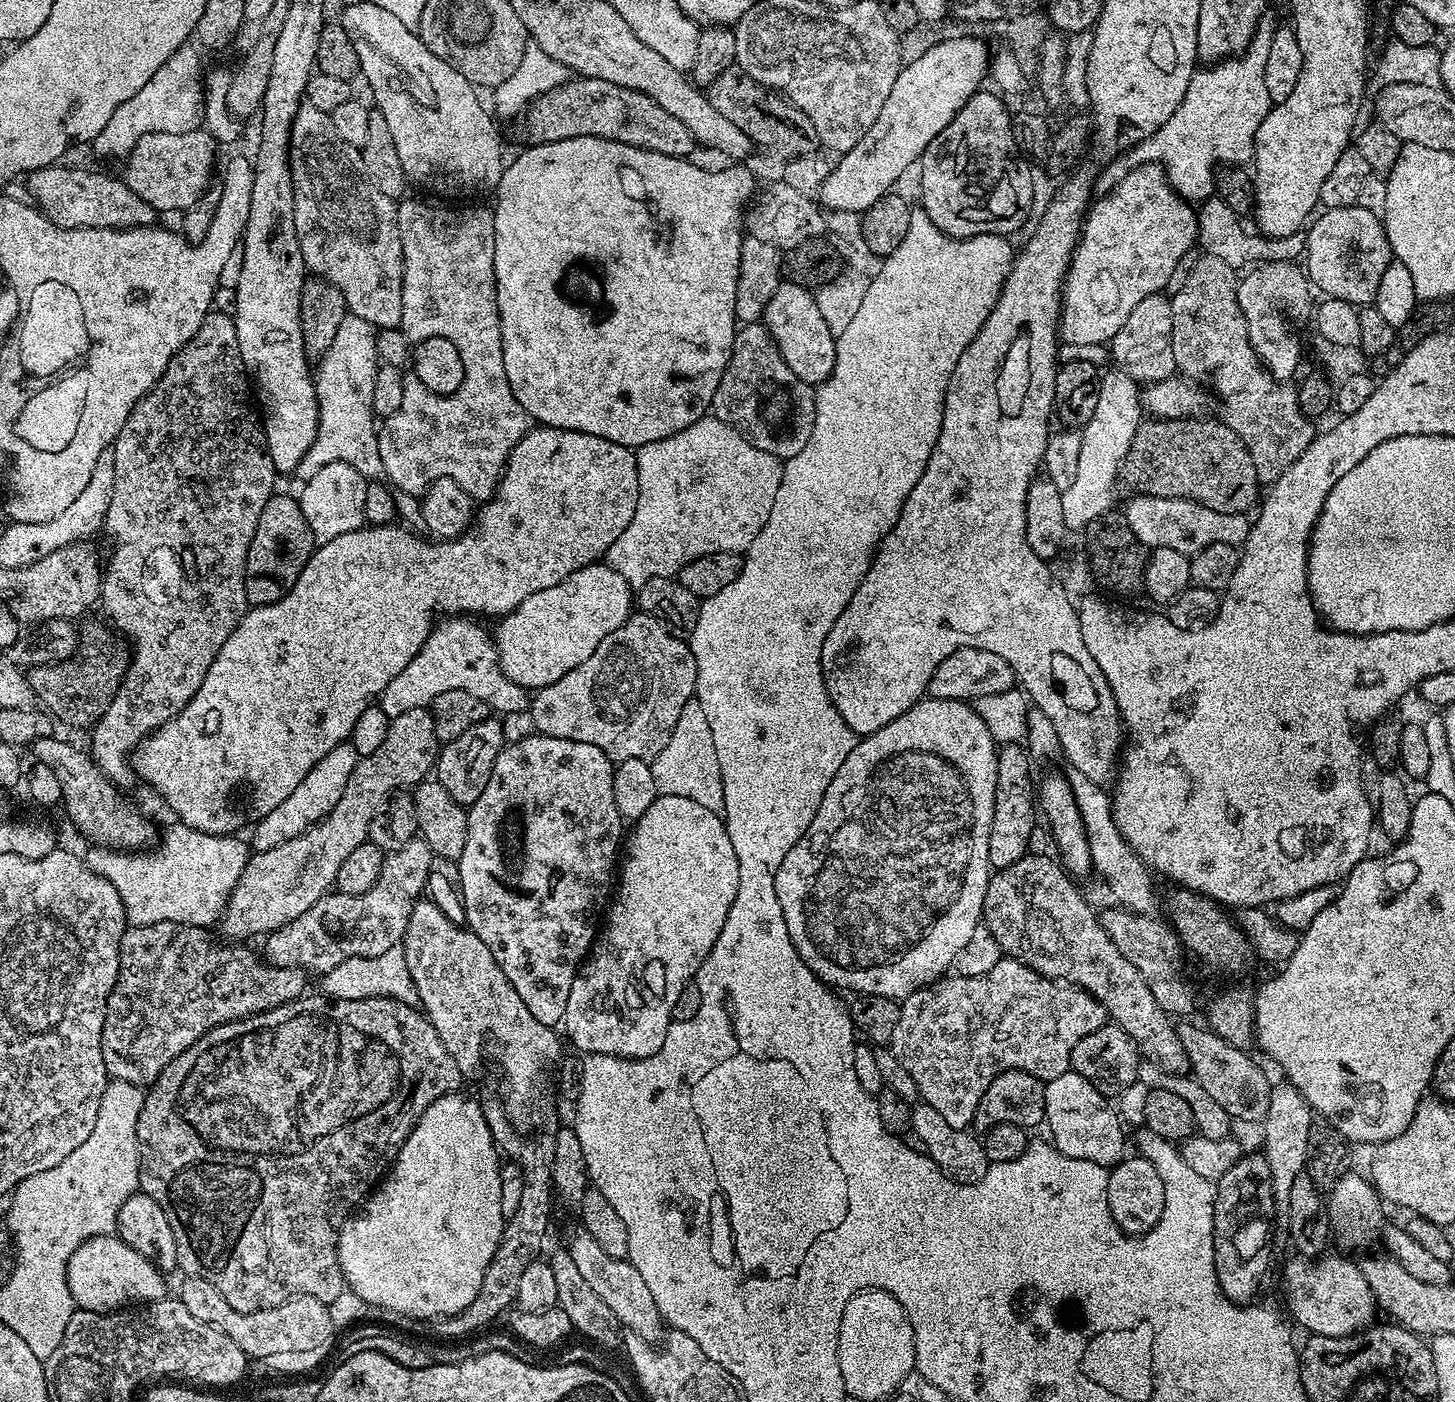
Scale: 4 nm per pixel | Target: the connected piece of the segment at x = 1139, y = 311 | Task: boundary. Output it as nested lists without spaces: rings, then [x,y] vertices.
[[[1164,294],[1142,298],[1142,302],[1138,302],[1138,306],[1130,310],[1130,318],[1122,322],[1122,330],[1114,334],[1110,342],[1111,348],[1112,356],[1116,359],[1115,367],[1126,373],[1132,380],[1149,385],[1158,380],[1166,380],[1173,375],[1177,371],[1177,366],[1172,349],[1171,299]]]

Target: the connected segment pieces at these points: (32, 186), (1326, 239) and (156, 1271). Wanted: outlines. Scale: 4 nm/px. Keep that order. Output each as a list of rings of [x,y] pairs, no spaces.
[[[57,162],[48,168],[39,168],[27,173],[28,190],[35,205],[52,221],[63,228],[146,228],[157,223],[158,213],[151,208],[134,190],[130,190],[123,179],[107,176],[104,172],[91,172],[88,168],[63,168]]]
[[[1360,207],[1330,208],[1321,211],[1311,221],[1307,229],[1306,271],[1309,281],[1317,289],[1320,287],[1325,297],[1368,306],[1375,301],[1378,282],[1394,257],[1383,219],[1377,213],[1375,216],[1370,209]]]
[[[116,1234],[83,1240],[68,1263],[72,1300],[85,1312],[115,1312],[125,1306],[165,1299],[169,1292],[164,1280],[165,1273]]]

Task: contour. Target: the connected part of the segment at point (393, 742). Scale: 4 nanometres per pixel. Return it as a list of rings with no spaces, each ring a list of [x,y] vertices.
[[[428,708],[406,710],[406,714],[391,717],[386,742],[382,742],[374,754],[357,759],[346,782],[346,790],[342,790],[342,798],[338,798],[328,816],[323,816],[302,834],[282,842],[282,846],[253,851],[249,855],[244,873],[234,886],[218,924],[218,928],[228,935],[225,937],[232,942],[244,942],[247,936],[278,930],[286,922],[294,922],[298,914],[306,914],[314,902],[329,895],[342,862],[368,840],[370,822],[385,801],[397,790],[408,790],[419,784],[435,769],[437,759],[436,727]]]

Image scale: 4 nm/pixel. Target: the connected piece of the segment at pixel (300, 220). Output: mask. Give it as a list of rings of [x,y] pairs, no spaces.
[[[306,102],[301,103],[298,114],[292,123],[292,135],[298,138],[298,148],[300,144],[300,153],[295,153],[294,163],[292,165],[292,185],[294,186],[294,226],[298,234],[298,242],[302,250],[305,269],[313,277],[329,280],[338,290],[342,290],[342,298],[346,298],[346,306],[349,313],[366,322],[372,324],[373,329],[381,328],[399,328],[400,319],[402,318],[402,278],[404,277],[404,251],[402,250],[402,238],[398,230],[398,218],[396,217],[397,201],[391,196],[382,194],[373,186],[372,179],[368,177],[368,172],[364,169],[362,154],[359,148],[350,146],[350,142],[345,142],[342,137],[334,130],[334,122],[329,113],[318,110]]]

